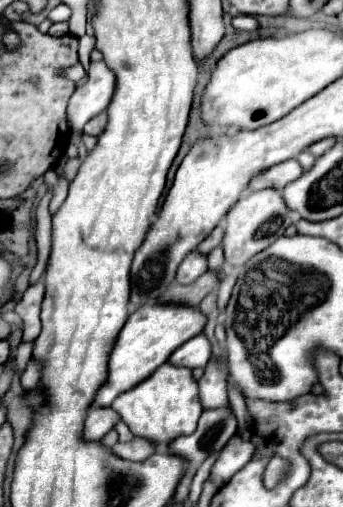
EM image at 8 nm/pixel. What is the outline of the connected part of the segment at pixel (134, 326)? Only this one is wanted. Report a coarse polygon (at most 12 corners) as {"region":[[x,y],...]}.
{"region":[[143,304],[107,360],[99,408],[201,334],[199,308]]}

